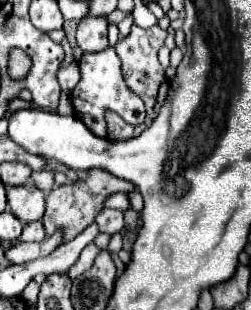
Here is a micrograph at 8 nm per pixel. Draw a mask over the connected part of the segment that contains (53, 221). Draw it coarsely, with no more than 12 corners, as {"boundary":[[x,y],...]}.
{"boundary":[[93,168],[45,198],[47,234],[81,234],[131,182]]}

